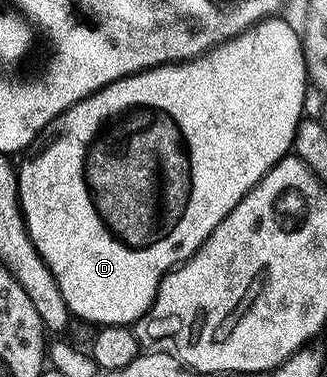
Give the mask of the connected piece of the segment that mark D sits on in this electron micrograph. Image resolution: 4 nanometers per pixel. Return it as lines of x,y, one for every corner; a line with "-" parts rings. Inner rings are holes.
281,17
262,19
254,27
249,27
242,35
212,47
197,59
185,63
167,63
163,67
153,67
138,75
128,75
71,105
55,121
37,136
32,144
34,155
25,159
17,167
17,184
21,198
21,211
25,214
25,224
31,241
40,256
51,269
70,316
86,319
96,325
132,325
144,315
146,309
157,296
157,287
162,277
174,267
190,259
201,247
206,237
239,205
248,191
269,172
273,166
290,154
295,137
295,129
303,118
304,95
307,88
305,74
305,49
302,36
287,25

